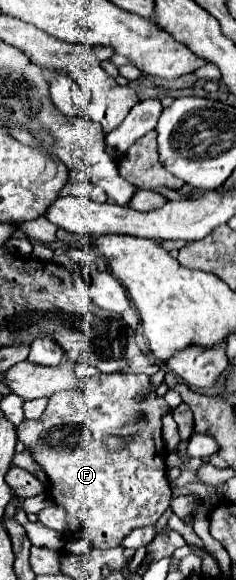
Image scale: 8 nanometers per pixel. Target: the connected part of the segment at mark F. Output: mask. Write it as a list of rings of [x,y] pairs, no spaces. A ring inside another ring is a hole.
[[[100,373],[92,375],[84,381],[80,389],[74,391],[58,391],[50,395],[48,407],[44,409],[38,421],[22,421],[16,429],[18,439],[30,449],[36,461],[46,471],[52,489],[60,491],[60,501],[56,505],[66,511],[67,527],[62,531],[64,537],[84,535],[94,547],[118,547],[124,537],[130,535],[132,529],[154,525],[160,515],[168,509],[172,491],[170,481],[166,477],[164,463],[164,445],[162,445],[162,417],[170,411],[164,397],[152,391],[152,383],[148,375],[128,375],[128,373]],[[138,413],[146,415],[144,425],[132,425],[138,419]],[[104,435],[134,435],[132,443],[122,451],[106,451],[102,447]],[[69,523],[78,523],[82,529],[75,532]]]

